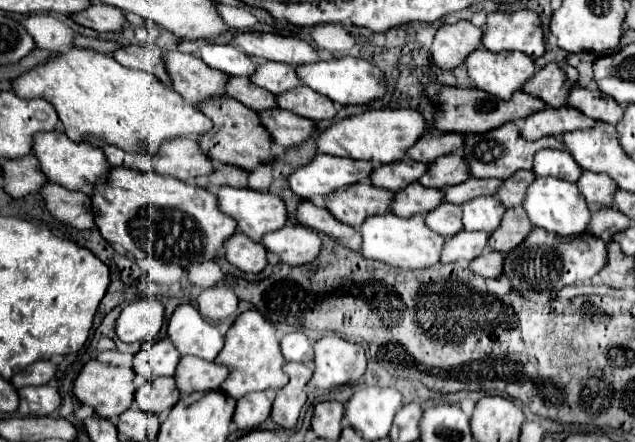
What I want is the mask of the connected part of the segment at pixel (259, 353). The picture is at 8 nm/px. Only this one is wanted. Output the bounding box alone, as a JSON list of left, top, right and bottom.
[215,309,289,399]

